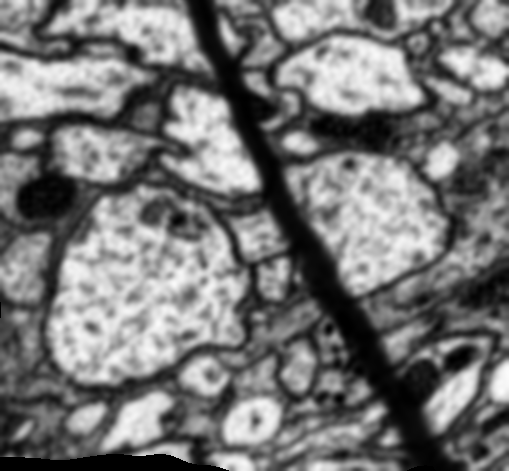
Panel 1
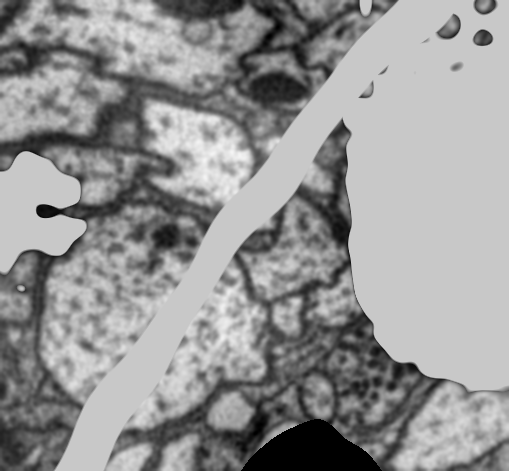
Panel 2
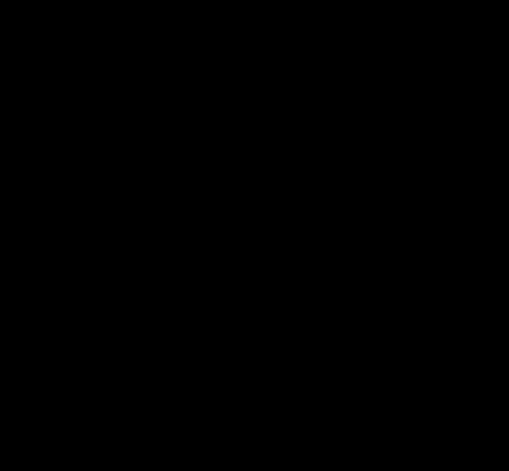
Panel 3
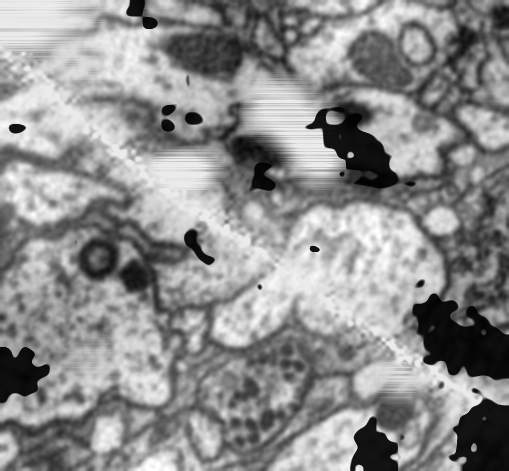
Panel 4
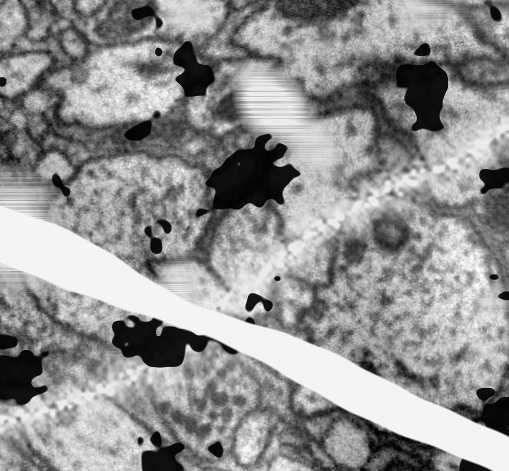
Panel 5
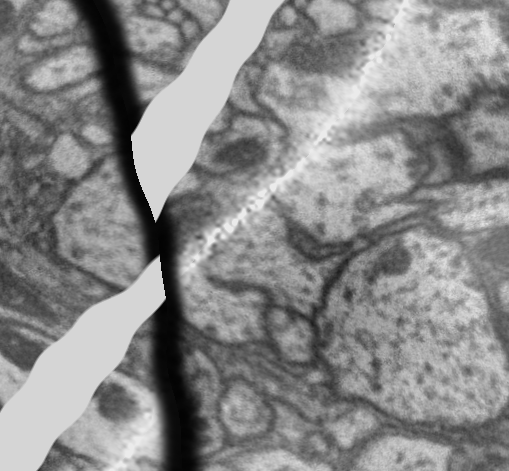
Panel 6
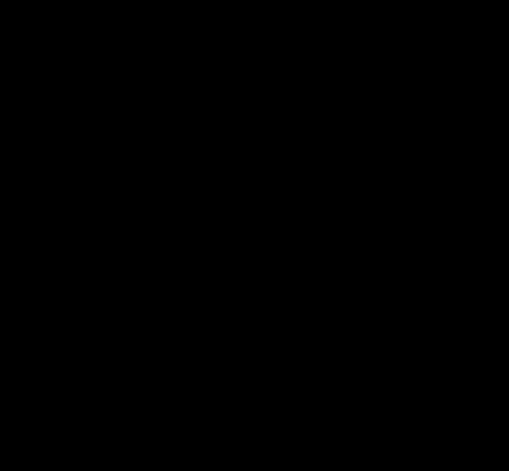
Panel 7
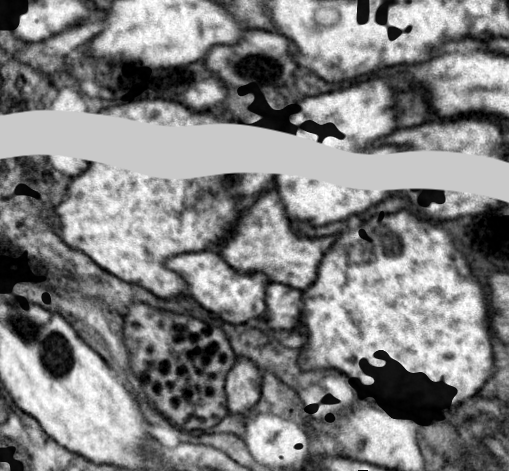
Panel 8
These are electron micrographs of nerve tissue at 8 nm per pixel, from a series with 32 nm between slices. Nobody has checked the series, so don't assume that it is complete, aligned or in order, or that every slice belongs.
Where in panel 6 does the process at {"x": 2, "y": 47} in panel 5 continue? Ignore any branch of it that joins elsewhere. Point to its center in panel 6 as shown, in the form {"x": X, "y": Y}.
{"x": 62, "y": 15}

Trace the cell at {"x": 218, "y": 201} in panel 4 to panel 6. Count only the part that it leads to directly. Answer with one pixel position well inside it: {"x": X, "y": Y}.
{"x": 352, "y": 194}

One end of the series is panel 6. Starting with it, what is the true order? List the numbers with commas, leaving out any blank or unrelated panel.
6, 8, 1, 2, 5, 4

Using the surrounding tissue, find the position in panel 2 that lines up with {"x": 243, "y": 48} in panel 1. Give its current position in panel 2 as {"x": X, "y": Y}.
{"x": 264, "y": 30}

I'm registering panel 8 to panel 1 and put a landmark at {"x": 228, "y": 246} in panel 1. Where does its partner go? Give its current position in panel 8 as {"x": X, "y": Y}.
{"x": 321, "y": 271}

